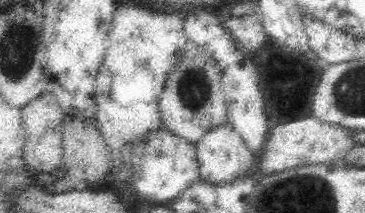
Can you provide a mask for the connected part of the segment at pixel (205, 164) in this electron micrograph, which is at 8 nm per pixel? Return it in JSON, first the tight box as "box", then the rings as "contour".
{"box":[196,123,256,184],"contour":[[[229,123],[216,126],[211,133],[206,133],[196,143],[197,159],[199,162],[199,177],[209,184],[225,184],[232,182],[236,177],[253,176],[256,165],[256,156],[243,143],[243,138]]]}

